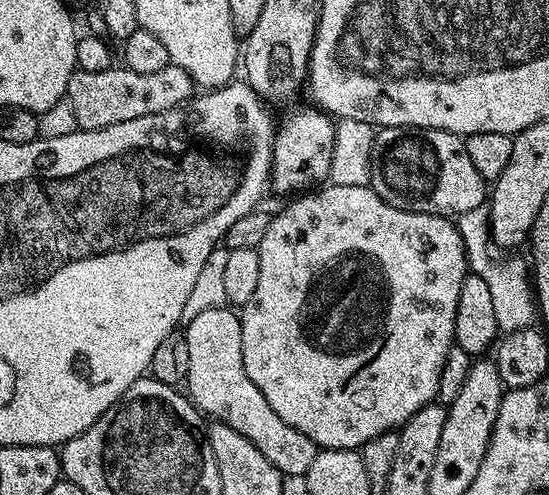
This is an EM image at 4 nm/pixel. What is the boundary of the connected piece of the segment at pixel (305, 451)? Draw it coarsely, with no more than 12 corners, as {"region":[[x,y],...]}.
{"region":[[230,306],[188,321],[184,388],[283,477],[320,449],[268,406],[244,370]]}

